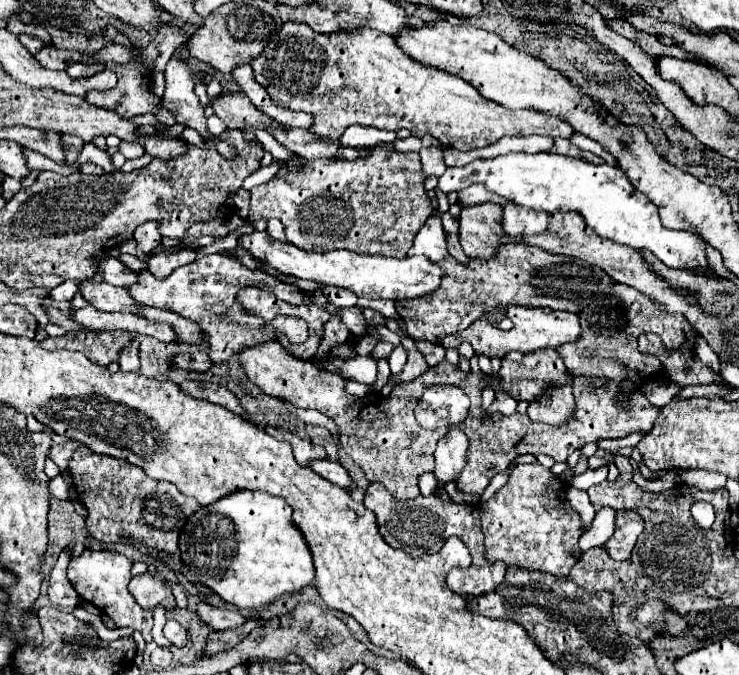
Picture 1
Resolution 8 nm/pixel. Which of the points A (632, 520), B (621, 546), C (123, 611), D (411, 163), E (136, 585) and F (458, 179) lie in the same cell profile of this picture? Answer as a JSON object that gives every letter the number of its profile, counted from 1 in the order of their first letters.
{"A":1,"B":1,"C":2,"D":3,"E":4,"F":5}

